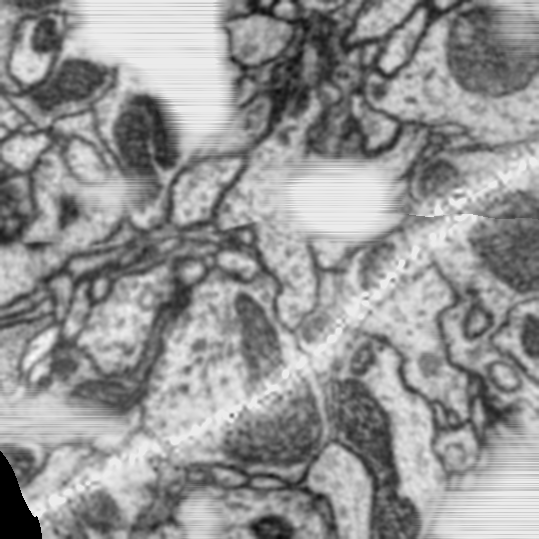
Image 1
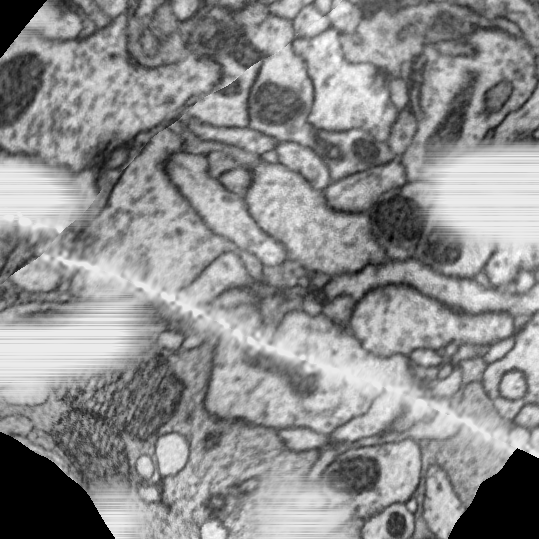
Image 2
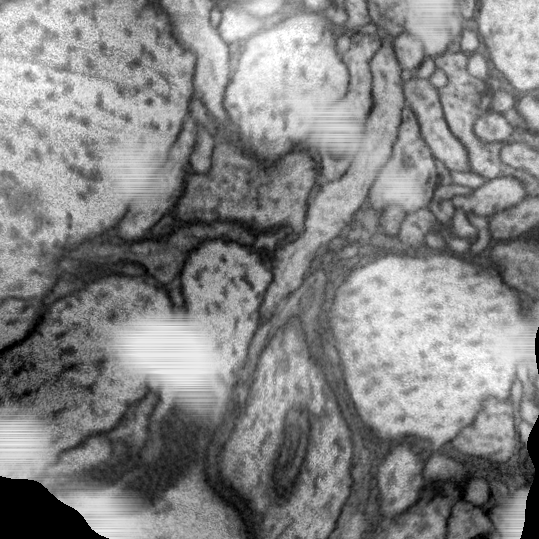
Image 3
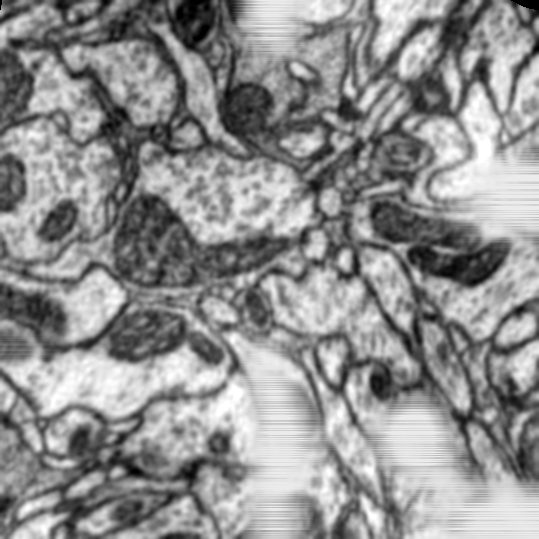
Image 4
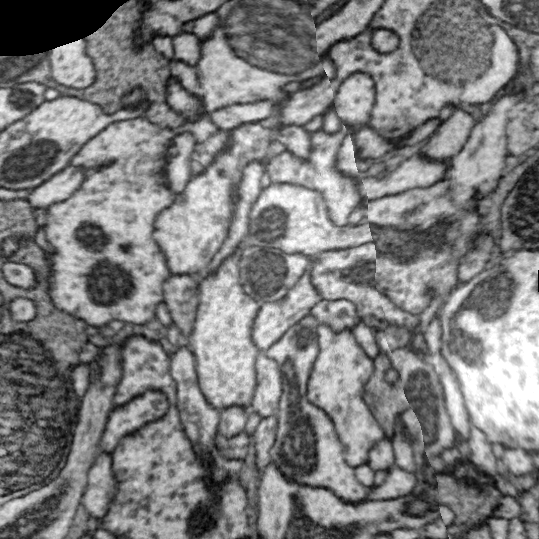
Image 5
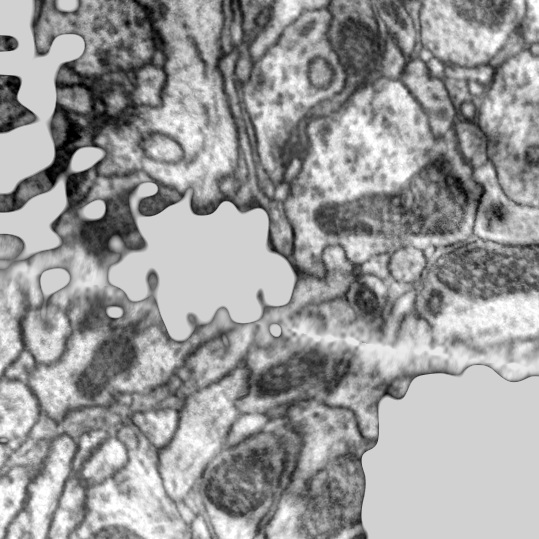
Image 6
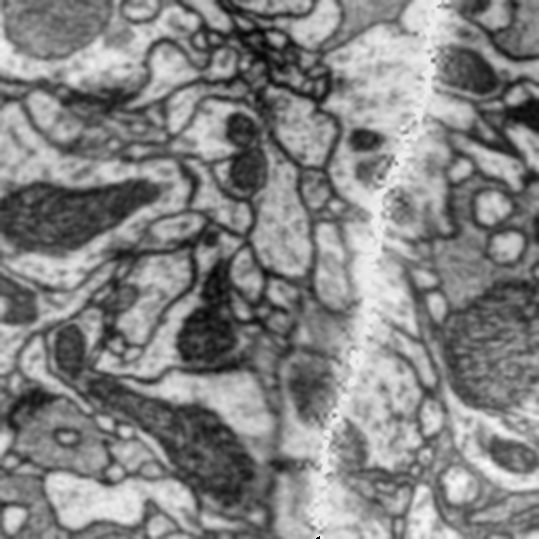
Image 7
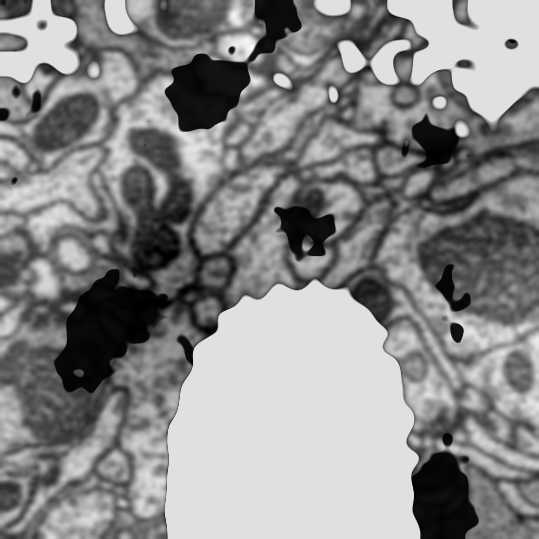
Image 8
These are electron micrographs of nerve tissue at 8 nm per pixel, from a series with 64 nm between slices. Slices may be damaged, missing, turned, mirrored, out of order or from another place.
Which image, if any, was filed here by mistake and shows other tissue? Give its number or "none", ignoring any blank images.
3

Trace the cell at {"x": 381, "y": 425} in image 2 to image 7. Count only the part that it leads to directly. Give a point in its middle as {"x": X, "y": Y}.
{"x": 458, "y": 115}

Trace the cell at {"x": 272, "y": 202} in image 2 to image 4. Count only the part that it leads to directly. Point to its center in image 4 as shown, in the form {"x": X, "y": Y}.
{"x": 325, "y": 301}

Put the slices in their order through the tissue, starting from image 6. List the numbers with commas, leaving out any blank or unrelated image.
6, 1, 4, 8, 7, 5, 2

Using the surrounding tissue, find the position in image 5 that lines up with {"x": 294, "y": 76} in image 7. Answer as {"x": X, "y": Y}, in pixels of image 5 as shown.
{"x": 212, "y": 157}

